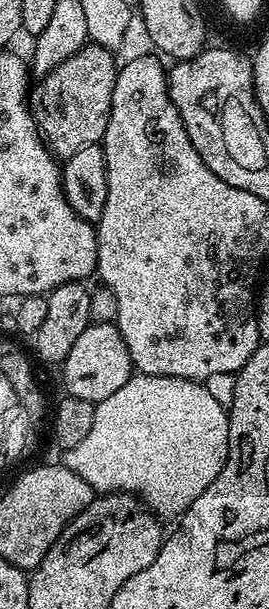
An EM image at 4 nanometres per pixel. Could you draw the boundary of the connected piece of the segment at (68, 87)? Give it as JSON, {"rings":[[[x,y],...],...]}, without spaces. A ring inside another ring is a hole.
{"rings":[[[89,42],[42,77],[36,88],[34,85],[29,103],[35,125],[39,127],[39,134],[52,156],[66,158],[77,154],[77,150],[85,150],[85,146],[102,141],[111,113],[116,71],[116,57],[112,49]]]}

